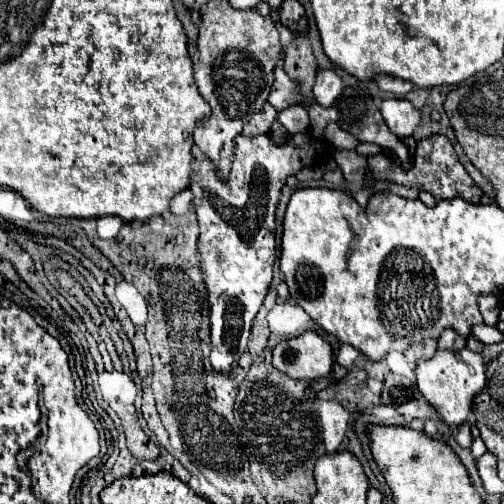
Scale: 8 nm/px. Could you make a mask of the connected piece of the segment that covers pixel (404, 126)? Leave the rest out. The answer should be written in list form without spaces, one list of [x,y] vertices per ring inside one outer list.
[[[388,98],[382,102],[380,112],[388,124],[388,128],[398,138],[408,138],[420,124],[420,112],[404,98]]]

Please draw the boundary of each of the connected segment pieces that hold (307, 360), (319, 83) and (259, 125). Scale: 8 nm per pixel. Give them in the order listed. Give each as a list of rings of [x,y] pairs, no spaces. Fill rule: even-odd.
[[[306,330],[296,338],[278,342],[274,346],[272,364],[280,372],[300,380],[324,378],[332,372],[332,346],[314,330]]]
[[[320,70],[314,84],[314,100],[322,106],[332,106],[342,92],[342,80],[332,70]]]
[[[266,102],[266,104],[264,104],[264,110],[262,110],[262,112],[258,112],[258,114],[254,114],[254,116],[246,122],[246,126],[244,126],[246,136],[268,134],[268,130],[270,130],[272,122],[276,120],[276,116],[278,116],[276,108],[274,108],[274,106],[270,106],[270,104]]]

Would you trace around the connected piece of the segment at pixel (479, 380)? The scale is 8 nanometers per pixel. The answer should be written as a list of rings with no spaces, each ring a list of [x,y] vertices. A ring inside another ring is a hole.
[[[468,348],[450,352],[450,350],[436,350],[436,354],[428,360],[418,360],[416,364],[416,380],[418,388],[424,398],[440,412],[442,420],[448,426],[460,426],[468,420],[472,412],[472,398],[486,386],[484,374],[484,360],[482,354],[472,352]]]

